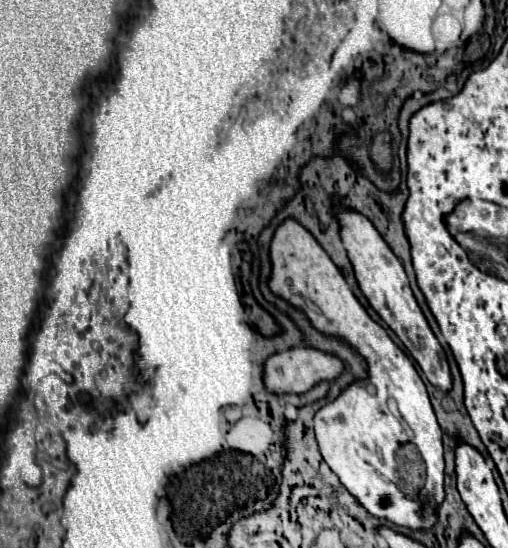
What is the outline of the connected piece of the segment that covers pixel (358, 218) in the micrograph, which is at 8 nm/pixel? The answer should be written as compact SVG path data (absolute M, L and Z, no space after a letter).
M348 209L340 213L340 239L354 267L354 275L360 285L360 291L368 299L370 307L398 335L398 339L404 343L404 347L410 351L410 355L416 359L416 363L424 371L426 379L432 385L448 391L452 387L452 379L450 379L450 367L448 367L444 349L440 347L438 339L428 327L428 321L412 295L412 289L410 289L410 283L400 259L392 253L392 249L388 249L386 241L380 237L372 221L368 221L368 217L364 217L362 213L348 213Z

